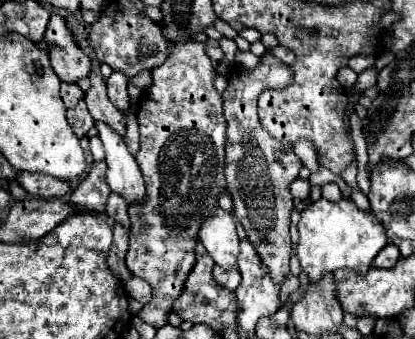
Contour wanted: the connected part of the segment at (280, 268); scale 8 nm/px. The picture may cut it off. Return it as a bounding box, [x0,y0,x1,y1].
[223,53,303,285]

